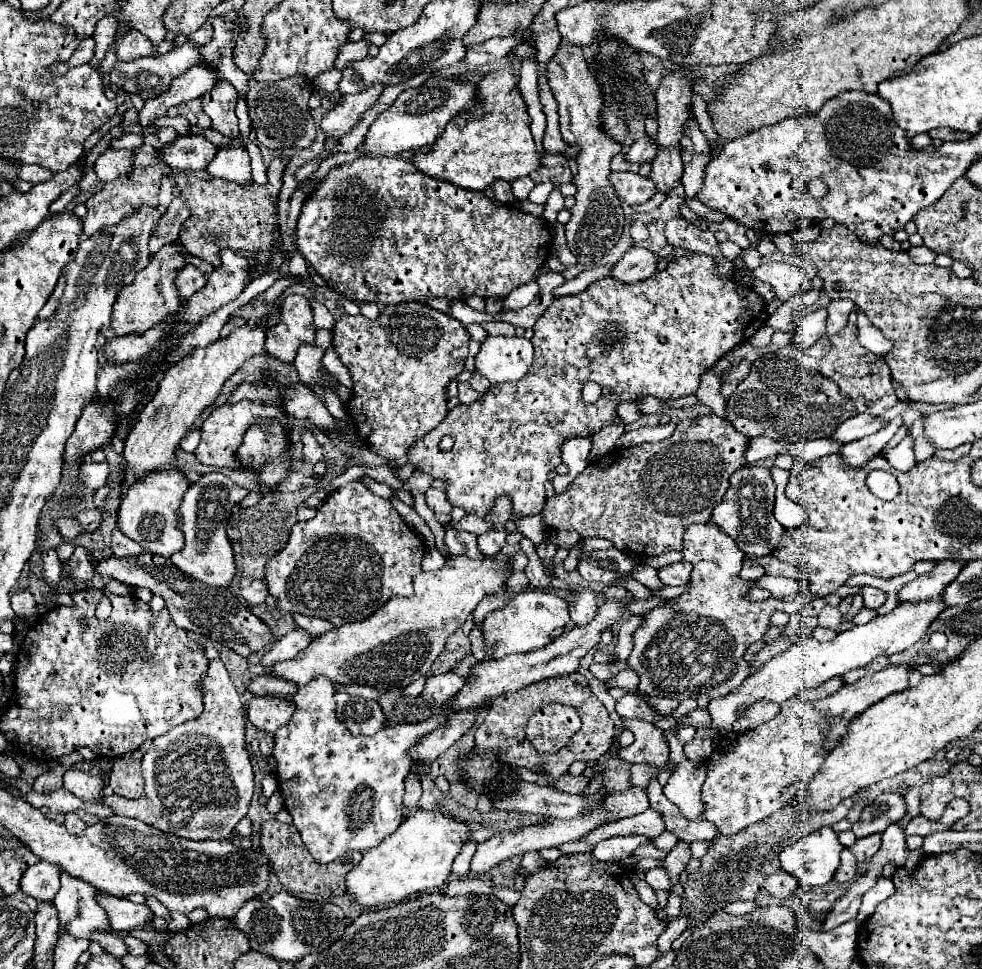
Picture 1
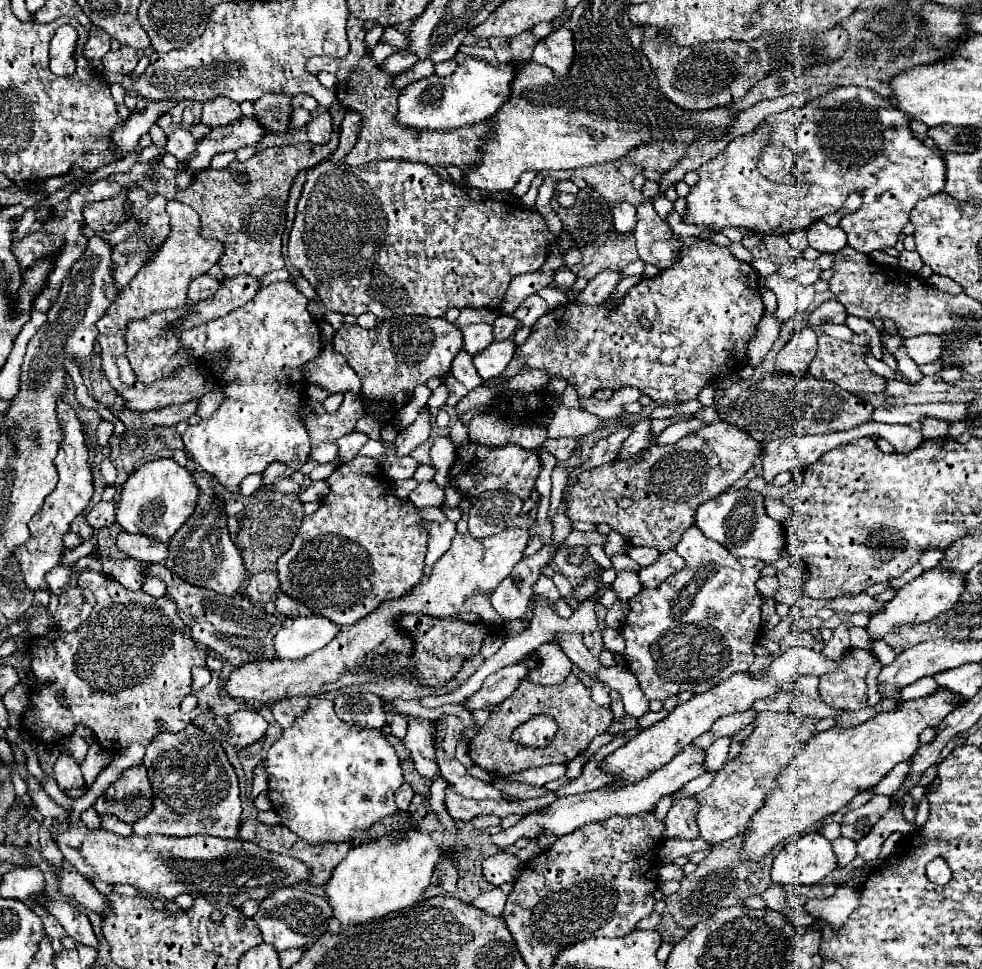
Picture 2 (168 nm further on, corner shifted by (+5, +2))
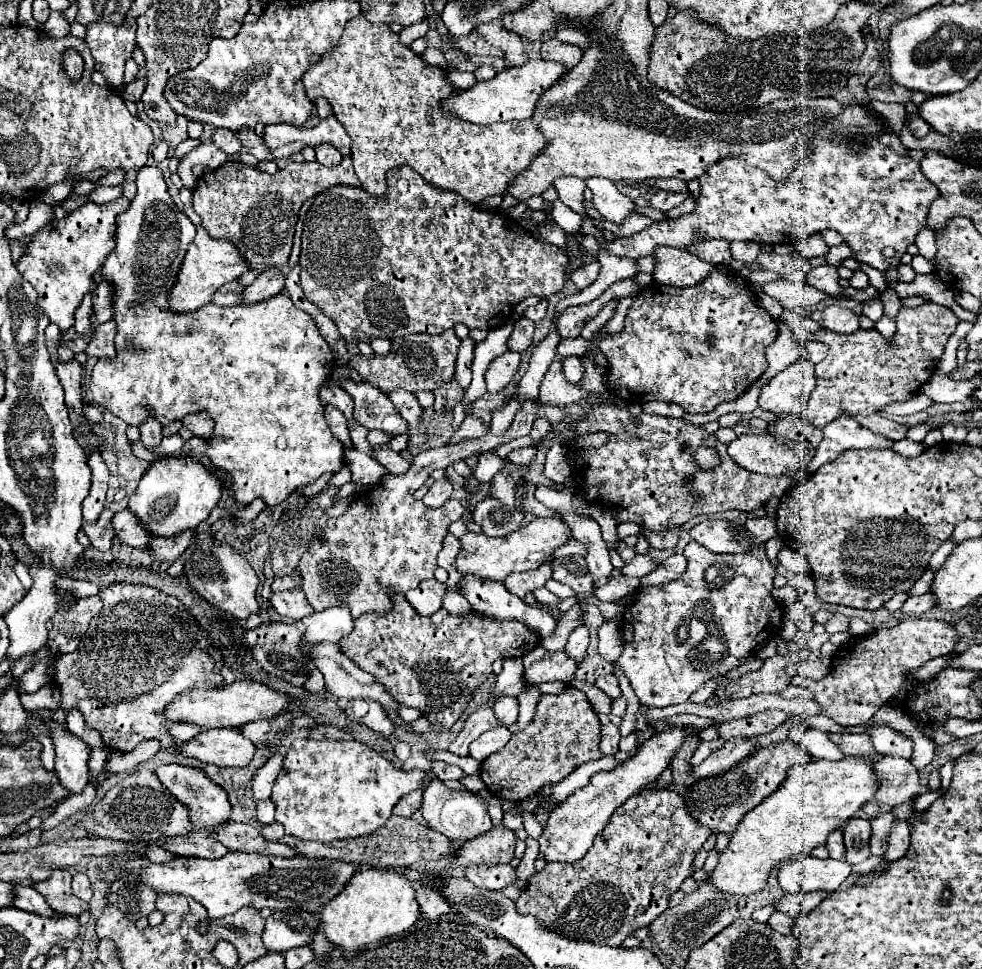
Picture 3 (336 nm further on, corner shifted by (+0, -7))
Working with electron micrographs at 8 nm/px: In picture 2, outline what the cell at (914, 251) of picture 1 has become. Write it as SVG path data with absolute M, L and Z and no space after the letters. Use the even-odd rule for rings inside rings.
M903 249L901 255L899 255L899 267L905 269L905 271L909 271L909 273L919 273L921 267L923 267L923 261L921 261L921 257L919 257L917 251Z

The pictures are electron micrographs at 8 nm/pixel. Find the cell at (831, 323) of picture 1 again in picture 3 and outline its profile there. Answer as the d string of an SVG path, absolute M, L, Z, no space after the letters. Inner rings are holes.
M842 306L820 308L820 310L812 312L810 318L814 318L814 322L818 322L822 328L838 332L838 334L852 334L860 328L858 316L852 310L842 308Z

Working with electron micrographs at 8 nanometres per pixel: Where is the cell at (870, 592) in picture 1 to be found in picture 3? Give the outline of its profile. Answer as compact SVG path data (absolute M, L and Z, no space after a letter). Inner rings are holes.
M928 592L928 594L922 594L922 596L910 596L904 602L902 612L908 614L908 616L920 616L920 614L928 612L930 608L934 608L934 598L930 598L930 592Z

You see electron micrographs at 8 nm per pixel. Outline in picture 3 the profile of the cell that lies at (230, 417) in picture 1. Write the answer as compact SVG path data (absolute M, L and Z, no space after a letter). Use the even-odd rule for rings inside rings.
M148 164L142 170L136 172L136 198L132 200L132 208L128 208L126 212L118 214L116 218L116 248L114 252L106 258L106 262L102 264L102 280L108 282L110 286L114 286L114 322L116 322L116 356L114 358L104 358L98 360L96 366L92 368L92 376L90 376L90 390L92 390L92 402L110 410L114 416L122 418L128 426L138 426L144 420L148 420L150 416L154 416L162 426L174 422L174 420L182 420L186 414L190 412L200 412L206 410L212 420L216 422L214 426L214 436L208 440L209 447L206 456L210 458L210 462L218 468L224 470L224 474L228 476L230 484L232 484L232 492L234 492L234 500L248 506L254 498L262 498L266 506L276 506L280 502L284 502L296 488L310 484L314 480L318 480L322 474L326 472L338 472L342 466L342 452L344 446L342 442L330 432L326 420L324 420L324 404L318 398L320 388L328 382L330 372L332 372L332 350L328 346L328 342L322 338L314 318L310 314L306 314L304 310L296 308L292 304L292 300L286 294L278 294L272 296L264 302L256 302L256 304L238 304L238 306L218 306L214 304L214 310L194 310L190 314L174 314L170 310L168 304L168 296L170 290L174 288L178 270L182 266L182 258L186 254L188 244L194 240L196 228L194 224L188 220L188 216L178 210L178 206L174 204L174 200L168 194L168 186L164 182L164 176L158 166Z

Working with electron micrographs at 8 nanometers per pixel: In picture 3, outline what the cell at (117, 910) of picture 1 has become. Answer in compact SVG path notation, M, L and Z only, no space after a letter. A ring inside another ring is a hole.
M54 870L52 876L44 882L34 882L32 888L38 890L50 908L60 916L80 916L88 910L88 902L76 898L70 890L72 872L68 870Z

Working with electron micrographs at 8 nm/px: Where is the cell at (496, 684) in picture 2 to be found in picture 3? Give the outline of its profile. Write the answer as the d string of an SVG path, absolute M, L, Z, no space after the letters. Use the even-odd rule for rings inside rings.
M542 646L528 652L524 658L524 680L528 686L538 686L542 682L572 682L578 664L566 652L548 652Z

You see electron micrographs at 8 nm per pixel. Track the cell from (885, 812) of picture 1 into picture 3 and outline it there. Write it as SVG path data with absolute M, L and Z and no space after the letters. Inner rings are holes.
M852 818L844 826L844 846L846 846L846 856L844 860L850 864L864 862L870 856L870 822Z

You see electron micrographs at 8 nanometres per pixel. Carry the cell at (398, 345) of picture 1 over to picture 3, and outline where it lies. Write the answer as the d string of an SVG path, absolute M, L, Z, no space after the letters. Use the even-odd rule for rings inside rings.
M444 330L442 334L410 334L404 338L392 340L392 350L388 356L366 358L362 354L354 356L348 366L354 368L366 382L374 384L374 388L382 392L390 392L394 388L402 390L434 390L454 378L454 362L456 350L460 346L460 338L454 330Z

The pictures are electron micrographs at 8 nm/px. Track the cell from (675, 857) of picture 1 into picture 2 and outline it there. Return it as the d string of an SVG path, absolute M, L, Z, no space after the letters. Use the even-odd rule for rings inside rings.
M693 797L675 801L667 813L667 819L665 819L665 837L669 837L669 839L697 839L699 829L695 823L695 813L697 813L697 803L693 801Z

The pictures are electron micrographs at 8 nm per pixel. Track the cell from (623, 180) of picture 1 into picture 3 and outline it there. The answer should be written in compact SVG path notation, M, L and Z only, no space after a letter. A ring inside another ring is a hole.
M658 190L652 196L652 206L660 212L668 212L668 210L680 206L686 198L690 198L690 192L664 192L664 190Z

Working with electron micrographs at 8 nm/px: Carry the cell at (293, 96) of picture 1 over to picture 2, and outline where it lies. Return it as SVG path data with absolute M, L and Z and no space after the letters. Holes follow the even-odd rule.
M265 93L265 97L259 97L255 107L255 119L269 135L287 135L289 123L293 115L291 107L293 97L285 97L285 93Z

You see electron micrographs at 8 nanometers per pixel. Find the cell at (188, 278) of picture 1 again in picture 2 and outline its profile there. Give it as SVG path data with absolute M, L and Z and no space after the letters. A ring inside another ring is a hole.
M209 275L195 277L195 279L191 281L189 293L187 293L189 303L199 303L199 301L203 301L203 299L209 299L209 297L217 291L217 287L219 287L219 281L211 279Z

